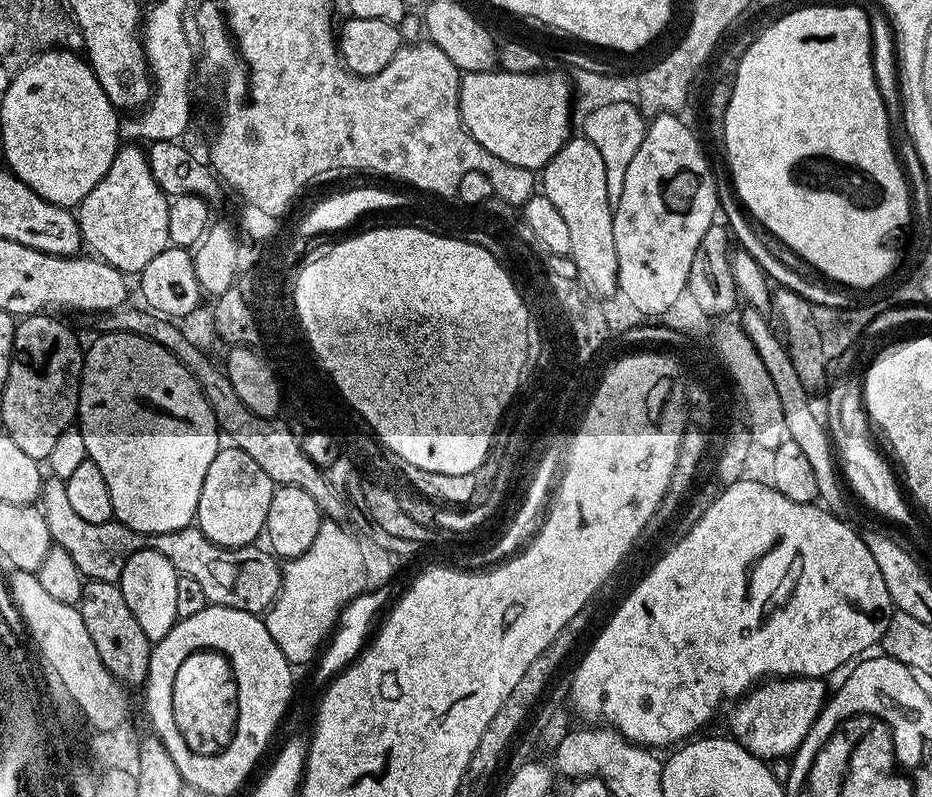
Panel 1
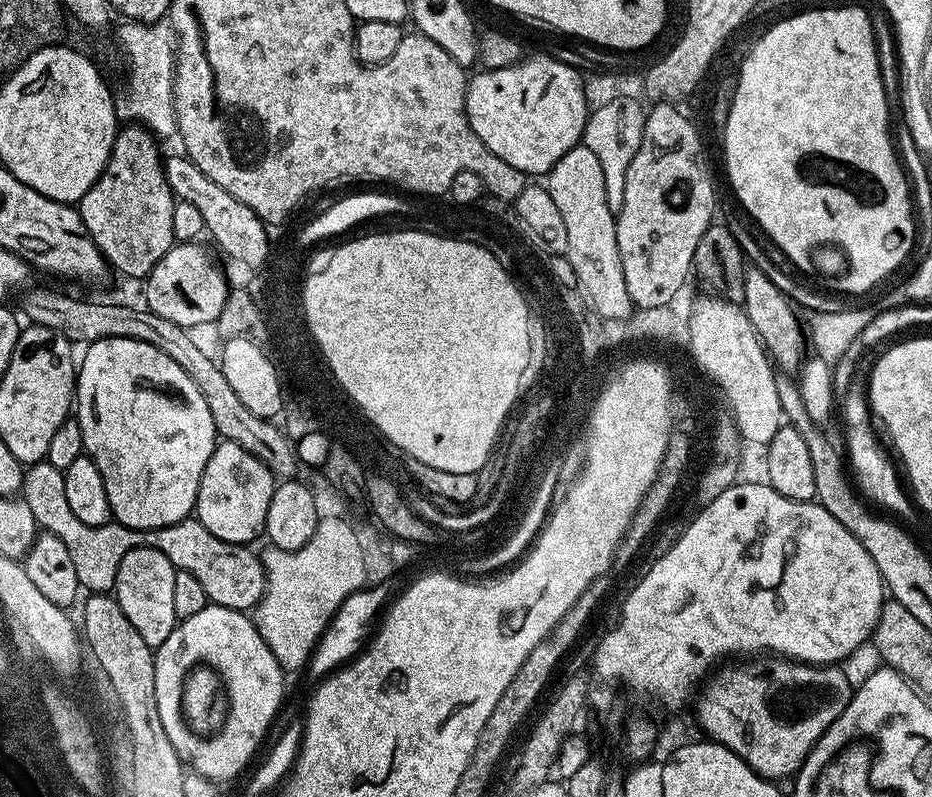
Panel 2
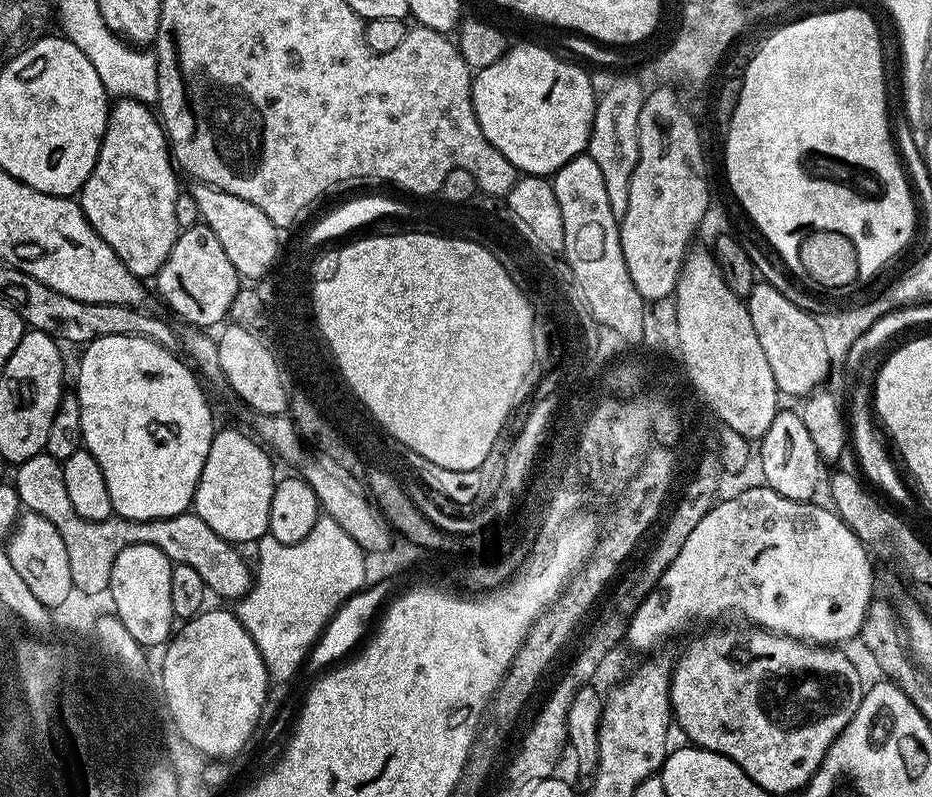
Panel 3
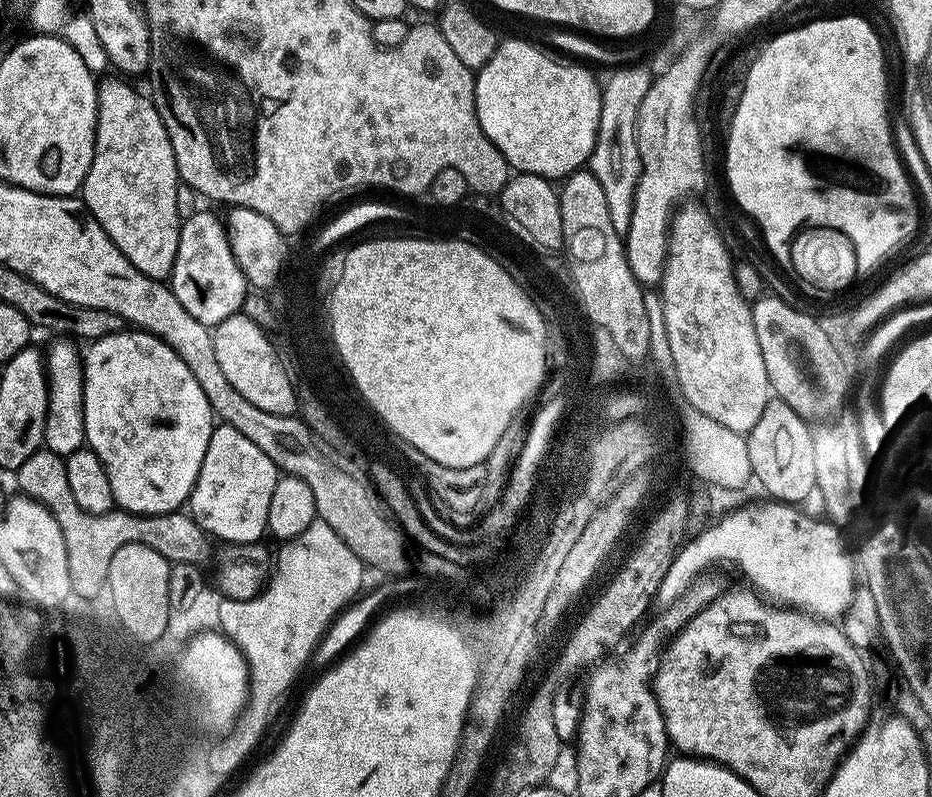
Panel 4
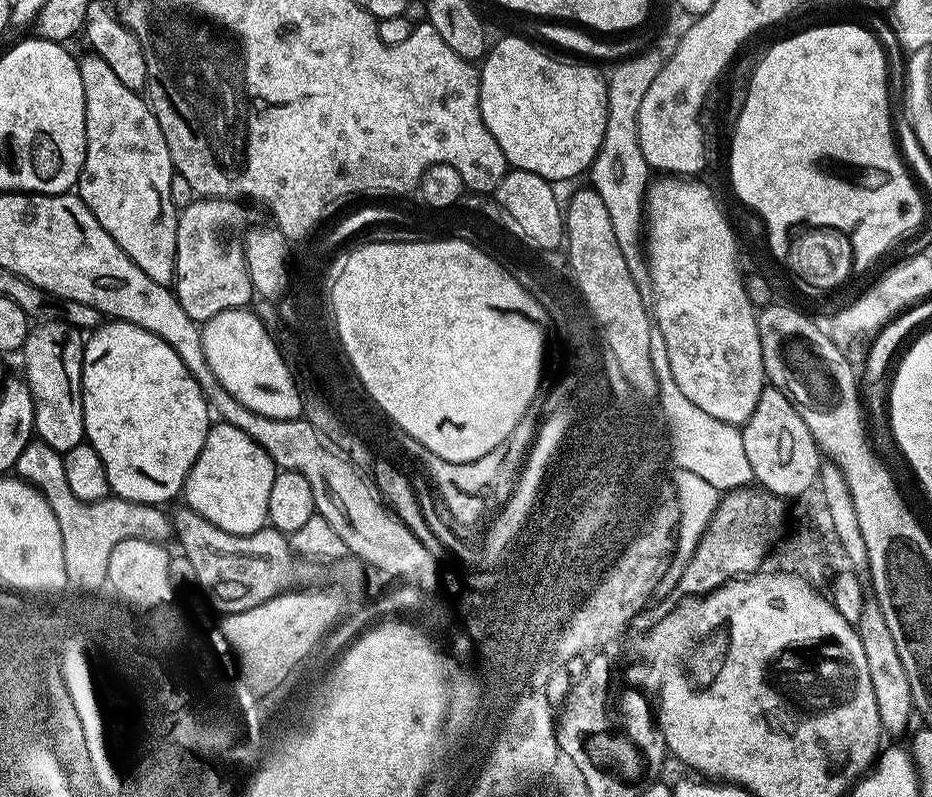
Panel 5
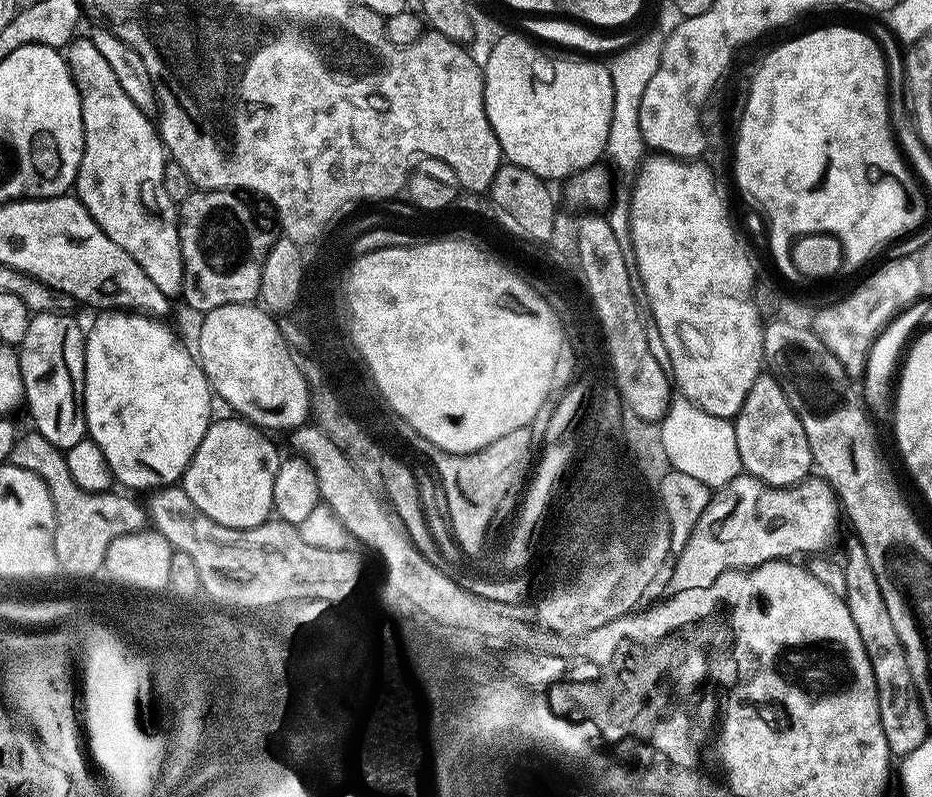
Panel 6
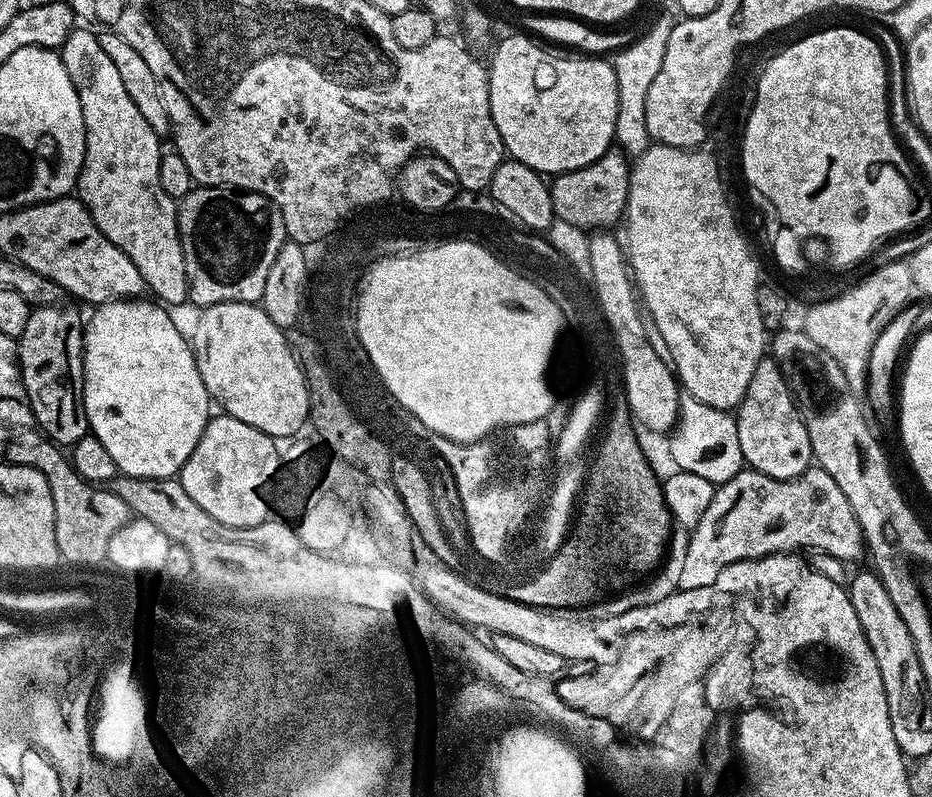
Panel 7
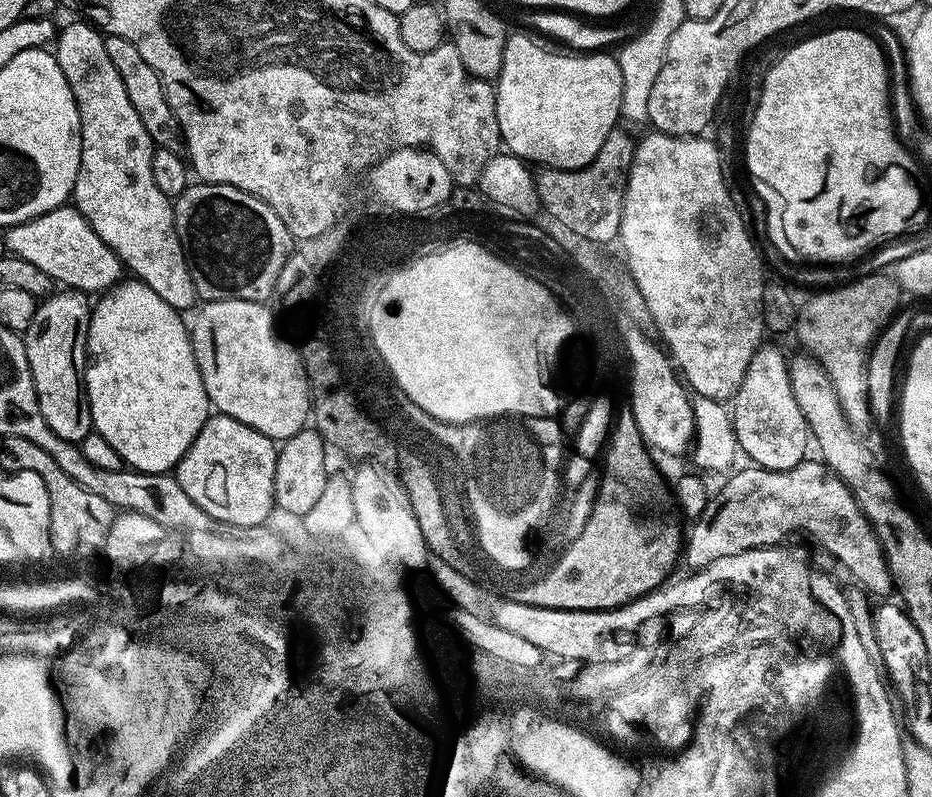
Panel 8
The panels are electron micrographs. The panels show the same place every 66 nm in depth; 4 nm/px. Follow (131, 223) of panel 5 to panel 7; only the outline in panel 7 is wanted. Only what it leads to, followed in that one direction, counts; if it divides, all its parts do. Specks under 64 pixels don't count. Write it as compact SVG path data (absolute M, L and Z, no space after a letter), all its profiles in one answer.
M73 27L66 42L58 50L60 61L66 66L66 74L70 74L70 82L74 82L84 119L86 150L78 181L78 199L88 209L98 230L102 230L102 234L106 234L106 238L110 238L110 242L114 242L114 246L118 246L118 250L122 250L122 254L126 254L126 258L138 266L138 274L142 274L147 289L153 292L151 295L161 305L185 303L188 300L188 279L180 231L176 225L178 204L168 197L158 182L161 137L150 130L150 122L142 118L138 106L134 106L130 94L126 94L126 86L122 86L118 69L114 67L114 62L110 62L106 50L102 50L99 35L80 27Z

